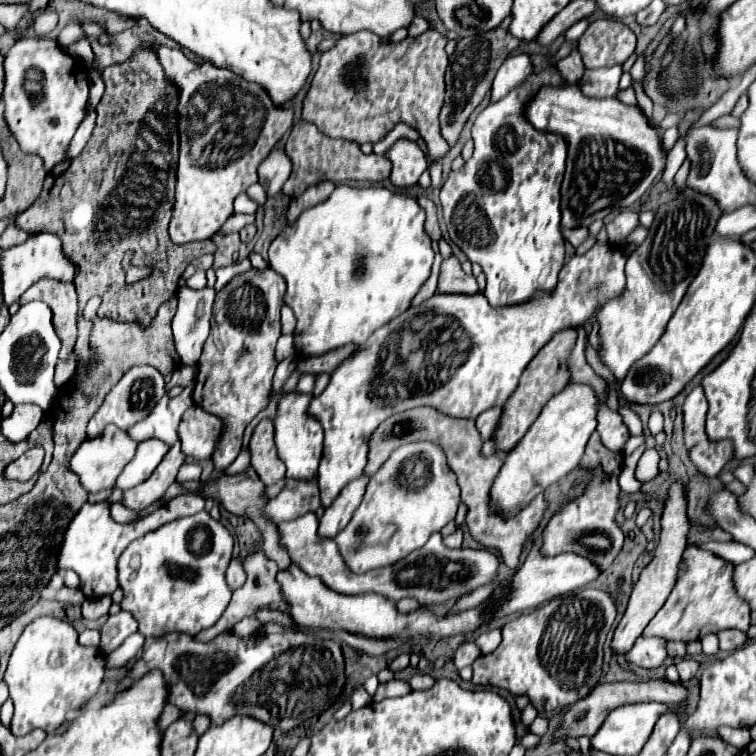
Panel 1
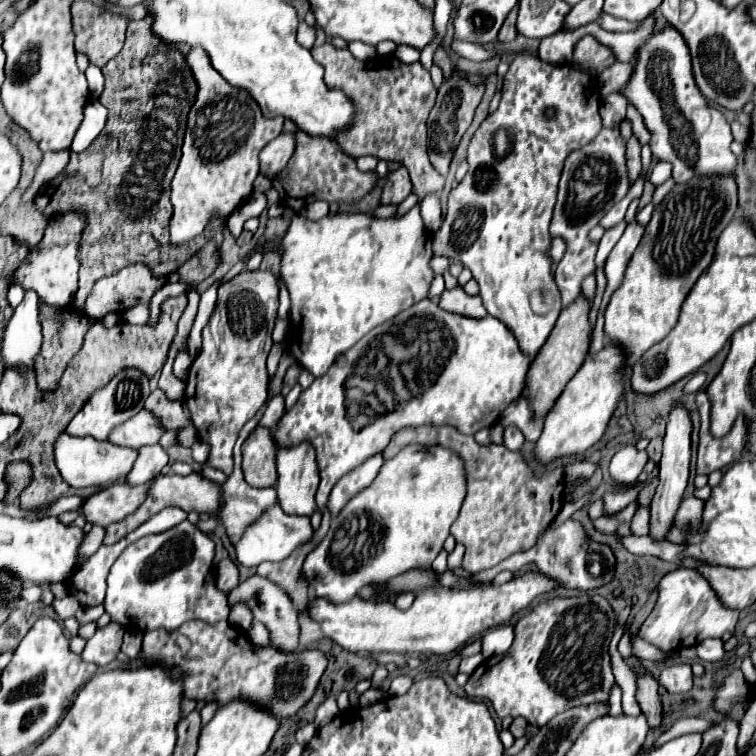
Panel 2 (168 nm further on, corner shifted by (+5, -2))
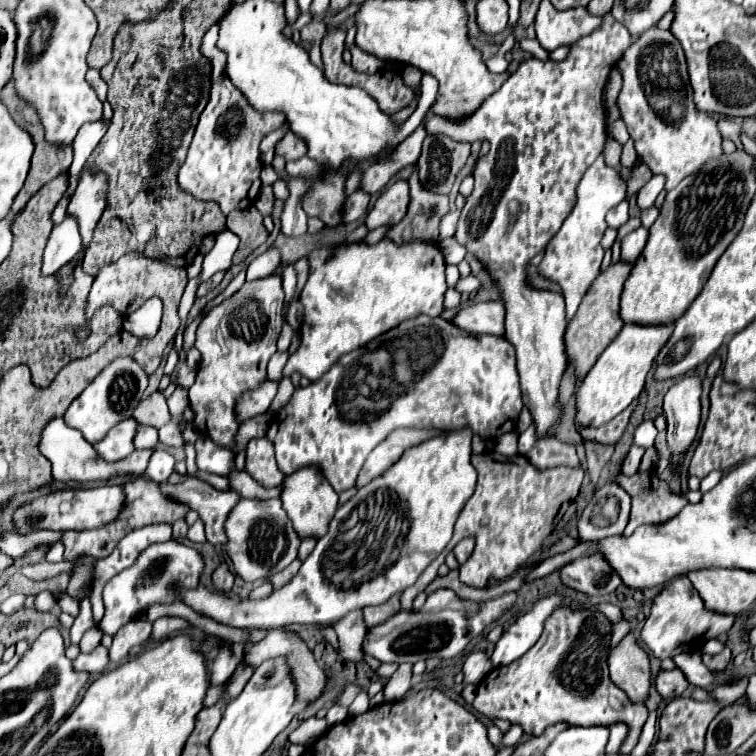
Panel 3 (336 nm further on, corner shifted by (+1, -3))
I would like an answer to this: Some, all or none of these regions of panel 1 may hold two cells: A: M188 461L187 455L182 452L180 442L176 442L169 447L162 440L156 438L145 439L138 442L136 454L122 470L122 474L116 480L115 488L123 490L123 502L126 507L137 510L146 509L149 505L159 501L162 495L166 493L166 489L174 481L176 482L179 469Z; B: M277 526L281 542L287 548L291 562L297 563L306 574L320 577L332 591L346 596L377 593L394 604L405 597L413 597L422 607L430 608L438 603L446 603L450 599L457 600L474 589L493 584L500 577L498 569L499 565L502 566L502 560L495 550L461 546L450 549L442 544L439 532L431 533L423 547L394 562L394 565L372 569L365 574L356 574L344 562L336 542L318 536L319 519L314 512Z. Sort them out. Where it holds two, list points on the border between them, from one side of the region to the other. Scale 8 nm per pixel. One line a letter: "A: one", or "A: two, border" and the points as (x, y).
A: two, border (170, 447), (147, 478), (123, 491)
B: one

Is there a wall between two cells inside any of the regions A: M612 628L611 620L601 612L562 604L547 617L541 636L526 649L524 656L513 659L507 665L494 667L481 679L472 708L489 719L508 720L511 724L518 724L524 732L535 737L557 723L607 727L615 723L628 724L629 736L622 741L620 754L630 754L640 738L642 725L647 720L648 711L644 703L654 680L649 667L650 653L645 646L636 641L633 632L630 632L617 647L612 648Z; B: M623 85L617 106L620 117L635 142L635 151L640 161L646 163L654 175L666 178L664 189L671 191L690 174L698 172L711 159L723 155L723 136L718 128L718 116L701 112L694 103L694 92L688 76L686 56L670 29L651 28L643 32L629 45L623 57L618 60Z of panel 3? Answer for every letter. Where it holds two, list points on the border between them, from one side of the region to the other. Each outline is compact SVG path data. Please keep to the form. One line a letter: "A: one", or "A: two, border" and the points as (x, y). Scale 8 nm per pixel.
A: two, border (612, 648), (608, 652), (607, 659), (609, 678), (630, 699), (643, 703)
B: one

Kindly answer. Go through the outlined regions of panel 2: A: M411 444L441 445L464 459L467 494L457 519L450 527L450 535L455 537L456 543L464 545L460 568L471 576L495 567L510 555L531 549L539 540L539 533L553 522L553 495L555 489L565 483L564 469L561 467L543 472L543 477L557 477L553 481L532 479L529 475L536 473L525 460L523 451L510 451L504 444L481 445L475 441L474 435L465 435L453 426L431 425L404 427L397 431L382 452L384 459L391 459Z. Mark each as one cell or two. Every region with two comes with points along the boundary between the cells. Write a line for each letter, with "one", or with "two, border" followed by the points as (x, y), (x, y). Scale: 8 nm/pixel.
A: one

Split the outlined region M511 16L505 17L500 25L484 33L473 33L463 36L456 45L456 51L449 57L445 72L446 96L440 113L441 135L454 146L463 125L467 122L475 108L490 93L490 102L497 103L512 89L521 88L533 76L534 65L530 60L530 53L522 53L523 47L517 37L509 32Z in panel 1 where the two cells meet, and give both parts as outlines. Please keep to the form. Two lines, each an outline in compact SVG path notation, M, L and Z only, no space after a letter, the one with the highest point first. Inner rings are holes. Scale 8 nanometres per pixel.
M507 16L494 29L489 29L482 34L473 33L471 36L463 36L456 45L456 51L449 57L445 72L446 96L439 117L441 135L449 146L455 145L468 117L486 97L486 93L491 91L502 62L523 47L522 42L509 32L510 22L511 16Z
M523 51L510 54L502 62L491 88L491 103L502 100L512 89L521 88L521 85L525 85L525 82L535 73L534 65L530 60L530 53L522 53Z

